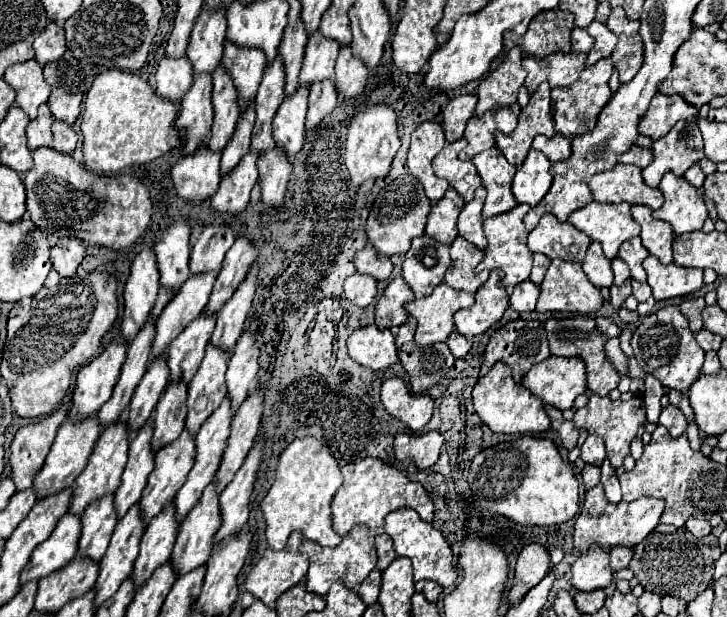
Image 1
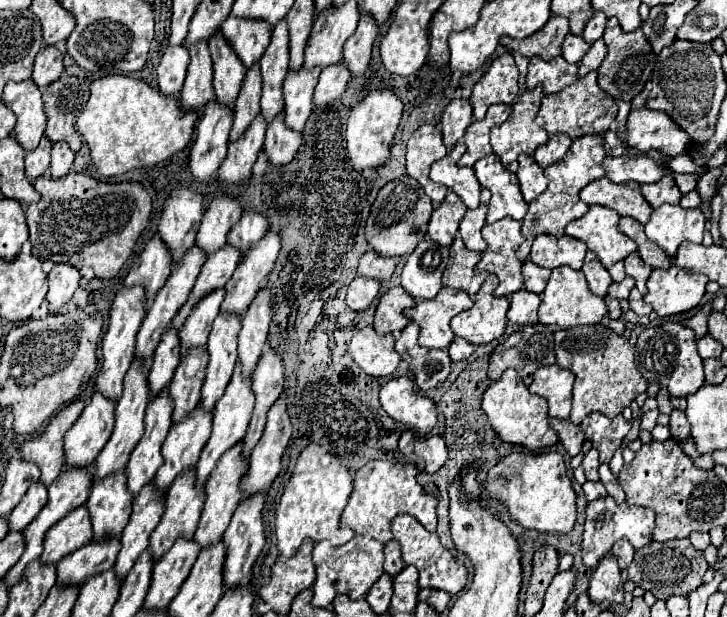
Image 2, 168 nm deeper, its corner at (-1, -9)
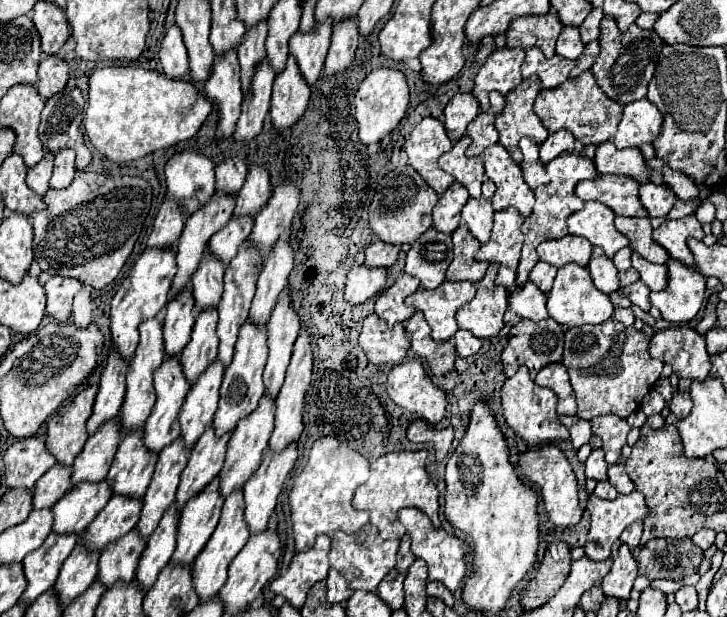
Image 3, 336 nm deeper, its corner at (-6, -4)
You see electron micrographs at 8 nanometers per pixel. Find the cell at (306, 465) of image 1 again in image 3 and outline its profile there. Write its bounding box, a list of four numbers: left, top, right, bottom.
[289,436,369,550]

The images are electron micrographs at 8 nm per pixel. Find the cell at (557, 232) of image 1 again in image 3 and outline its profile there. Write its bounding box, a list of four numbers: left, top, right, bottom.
[537,236,591,268]

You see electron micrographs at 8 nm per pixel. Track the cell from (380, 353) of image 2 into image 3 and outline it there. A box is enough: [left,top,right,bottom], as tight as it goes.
[359,314,409,364]

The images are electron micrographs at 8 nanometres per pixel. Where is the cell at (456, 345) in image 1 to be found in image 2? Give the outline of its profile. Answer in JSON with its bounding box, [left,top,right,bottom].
[448,337,474,361]

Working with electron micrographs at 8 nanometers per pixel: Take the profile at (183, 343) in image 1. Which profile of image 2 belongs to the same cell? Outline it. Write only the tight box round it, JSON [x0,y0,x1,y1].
[180,289,224,347]

